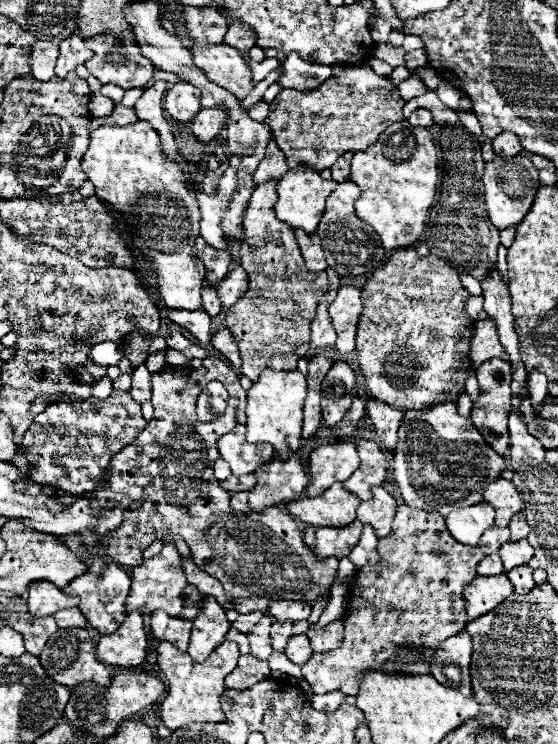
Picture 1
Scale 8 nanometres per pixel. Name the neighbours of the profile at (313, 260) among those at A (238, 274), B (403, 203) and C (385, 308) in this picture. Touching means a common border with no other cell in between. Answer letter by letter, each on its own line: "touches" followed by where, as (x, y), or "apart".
A: apart
B: apart
C: apart

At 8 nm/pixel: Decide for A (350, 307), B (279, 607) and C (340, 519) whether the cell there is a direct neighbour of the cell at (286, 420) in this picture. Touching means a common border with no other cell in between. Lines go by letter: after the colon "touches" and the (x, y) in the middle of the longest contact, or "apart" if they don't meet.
A: apart
B: apart
C: apart

